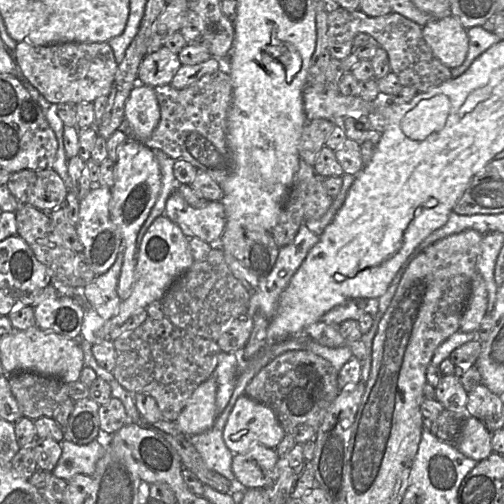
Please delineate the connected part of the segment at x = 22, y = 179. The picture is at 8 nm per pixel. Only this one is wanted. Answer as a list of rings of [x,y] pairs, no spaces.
[[[53,169],[21,170],[11,174],[6,184],[20,204],[28,204],[49,214],[63,207],[69,190]]]

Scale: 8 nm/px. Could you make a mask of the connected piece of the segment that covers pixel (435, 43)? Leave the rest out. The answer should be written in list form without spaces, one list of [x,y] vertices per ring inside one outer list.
[[[454,17],[436,19],[423,27],[423,37],[435,56],[450,69],[460,66],[468,53],[467,29]]]

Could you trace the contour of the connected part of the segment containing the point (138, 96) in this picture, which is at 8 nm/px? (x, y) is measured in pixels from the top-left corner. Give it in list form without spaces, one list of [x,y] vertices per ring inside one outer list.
[[[137,84],[125,104],[125,118],[129,123],[132,136],[137,140],[147,140],[160,121],[160,106],[155,88]]]

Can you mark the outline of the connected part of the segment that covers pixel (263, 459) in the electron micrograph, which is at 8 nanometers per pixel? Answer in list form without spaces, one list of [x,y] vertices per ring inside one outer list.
[[[262,444],[252,446],[245,453],[235,454],[232,460],[235,480],[244,488],[265,488],[275,477],[279,458],[274,448]]]

